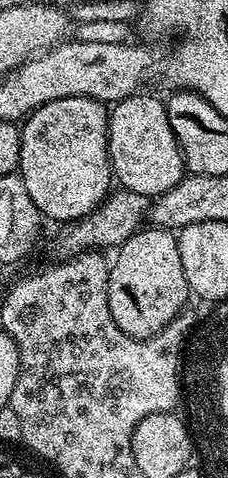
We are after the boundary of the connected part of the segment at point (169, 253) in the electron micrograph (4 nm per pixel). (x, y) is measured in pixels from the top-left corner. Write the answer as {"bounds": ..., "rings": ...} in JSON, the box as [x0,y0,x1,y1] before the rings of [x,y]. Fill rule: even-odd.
{"bounds":[107,227,189,340],"rings":[[[144,227],[122,244],[117,255],[119,257],[113,260],[107,277],[107,297],[113,322],[117,322],[117,326],[125,334],[138,340],[149,340],[152,336],[158,336],[164,328],[169,326],[169,322],[176,320],[186,309],[183,307],[187,304],[189,289],[185,270],[181,270],[181,254],[176,233],[166,228]]]}

